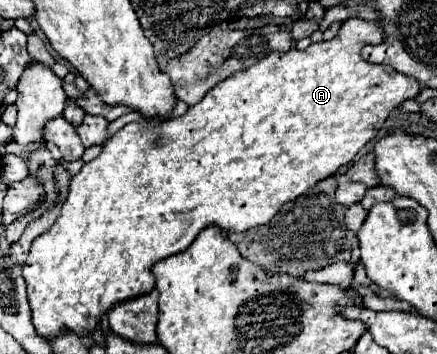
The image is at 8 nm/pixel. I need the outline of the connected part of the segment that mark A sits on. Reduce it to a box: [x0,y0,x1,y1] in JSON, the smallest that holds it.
[24,18,420,338]

